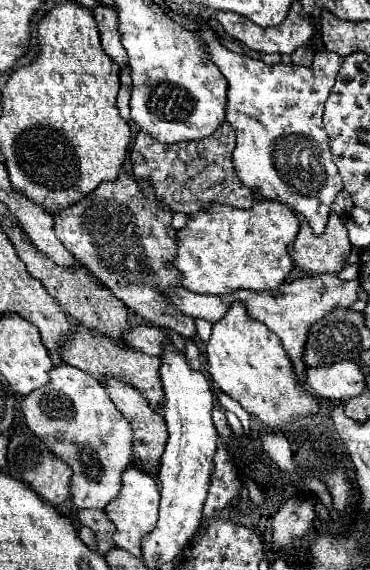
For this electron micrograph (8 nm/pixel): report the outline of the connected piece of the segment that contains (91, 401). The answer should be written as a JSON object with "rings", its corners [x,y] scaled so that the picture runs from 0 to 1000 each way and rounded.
{"rings":[[[162,637],[135,647],[130,661],[135,661],[135,675],[124,675],[108,686],[86,686],[59,704],[59,725],[70,732],[70,742],[86,753],[86,760],[108,767],[151,802],[162,802],[173,812],[195,819],[200,833],[195,833],[189,865],[200,886],[211,893],[254,889],[286,896],[297,879],[308,879],[324,868],[330,833],[357,812],[357,767],[362,767],[357,749],[346,746],[346,735],[303,711],[303,700],[292,696],[281,675],[265,665],[243,661],[238,654],[184,637]]]}

